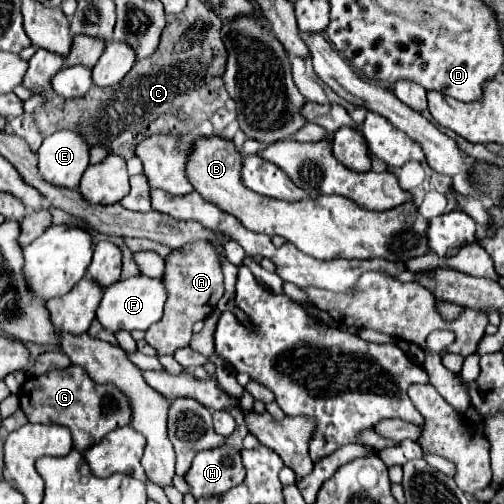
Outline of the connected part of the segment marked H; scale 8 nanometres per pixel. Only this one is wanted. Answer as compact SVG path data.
M226 444L214 450L202 450L194 458L184 480L196 500L220 496L244 480L240 452Z

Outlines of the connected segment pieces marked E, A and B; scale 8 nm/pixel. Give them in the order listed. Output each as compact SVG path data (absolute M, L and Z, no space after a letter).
M58 130L38 148L38 170L48 184L76 188L88 168L88 144L72 130Z
M190 244L190 248L174 248L166 258L166 272L162 282L166 284L168 300L164 306L164 316L146 330L146 342L162 354L174 354L178 348L188 346L192 336L192 326L204 320L224 294L222 270L216 266L216 252L210 244Z
M200 136L194 140L186 164L186 176L204 200L236 216L242 226L252 232L262 232L268 236L280 234L288 242L300 246L304 254L322 260L330 260L336 256L410 260L428 252L428 220L418 212L414 202L406 202L384 212L358 208L358 204L344 196L316 196L298 202L282 202L268 196L258 196L242 184L242 160L244 158L236 150L232 140L222 136Z

